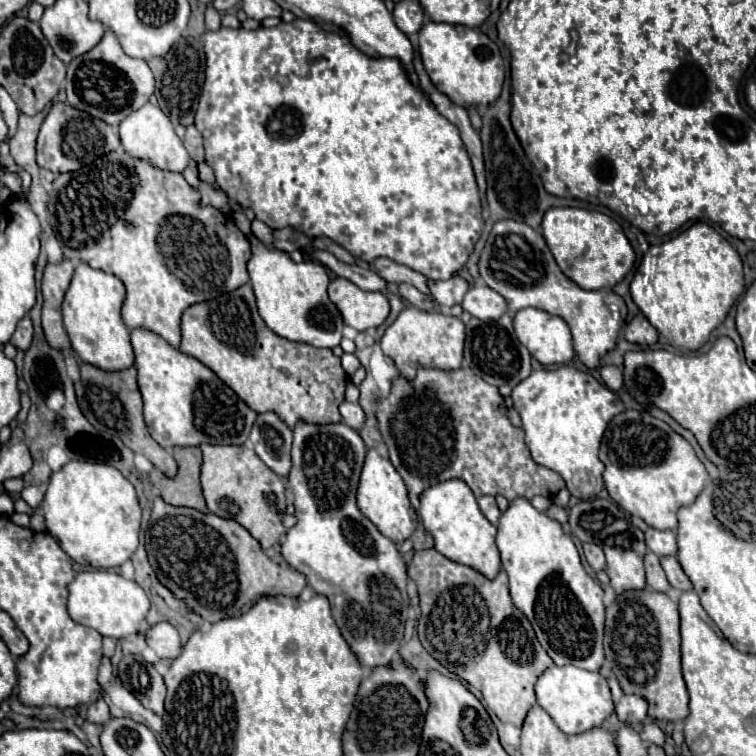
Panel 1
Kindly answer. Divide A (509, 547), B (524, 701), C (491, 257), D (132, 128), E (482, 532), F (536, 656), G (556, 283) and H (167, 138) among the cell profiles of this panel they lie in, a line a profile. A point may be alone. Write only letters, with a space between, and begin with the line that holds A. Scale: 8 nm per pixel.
A
B F
C G
D H
E

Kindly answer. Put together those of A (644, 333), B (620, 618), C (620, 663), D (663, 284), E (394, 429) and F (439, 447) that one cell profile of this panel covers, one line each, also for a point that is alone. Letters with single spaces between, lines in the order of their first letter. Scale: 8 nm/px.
A
B C
D
E F

